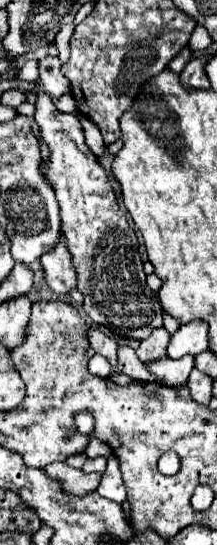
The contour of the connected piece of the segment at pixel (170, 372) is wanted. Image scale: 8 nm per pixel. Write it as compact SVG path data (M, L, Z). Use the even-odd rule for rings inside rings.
M164 355L164 357L160 357L156 361L150 361L150 363L144 363L144 365L164 385L180 385L180 383L186 383L190 371L194 369L194 357L184 355L180 359L170 359L168 355Z

